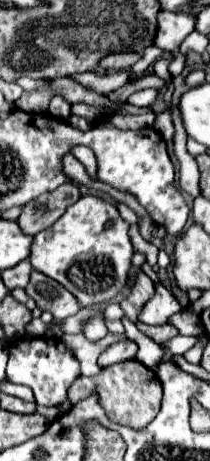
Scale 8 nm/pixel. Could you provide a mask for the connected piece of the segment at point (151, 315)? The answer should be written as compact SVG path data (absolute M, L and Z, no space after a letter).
M158 282L154 296L146 302L146 306L142 306L138 320L144 324L166 324L166 320L178 310L180 302L176 300L176 296L168 290L164 282Z

